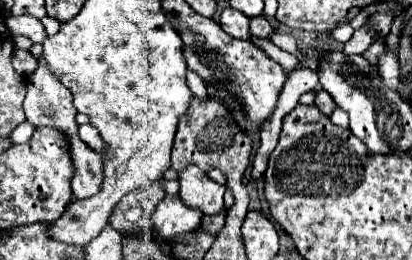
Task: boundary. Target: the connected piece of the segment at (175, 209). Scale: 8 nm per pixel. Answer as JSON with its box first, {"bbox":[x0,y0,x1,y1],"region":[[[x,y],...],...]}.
{"bbox":[150,196,202,238],"region":[[[166,196],[158,204],[158,210],[154,212],[154,218],[150,224],[160,236],[172,238],[182,232],[192,232],[200,228],[200,220],[202,220],[200,210],[192,210],[184,206],[178,196]]]}

